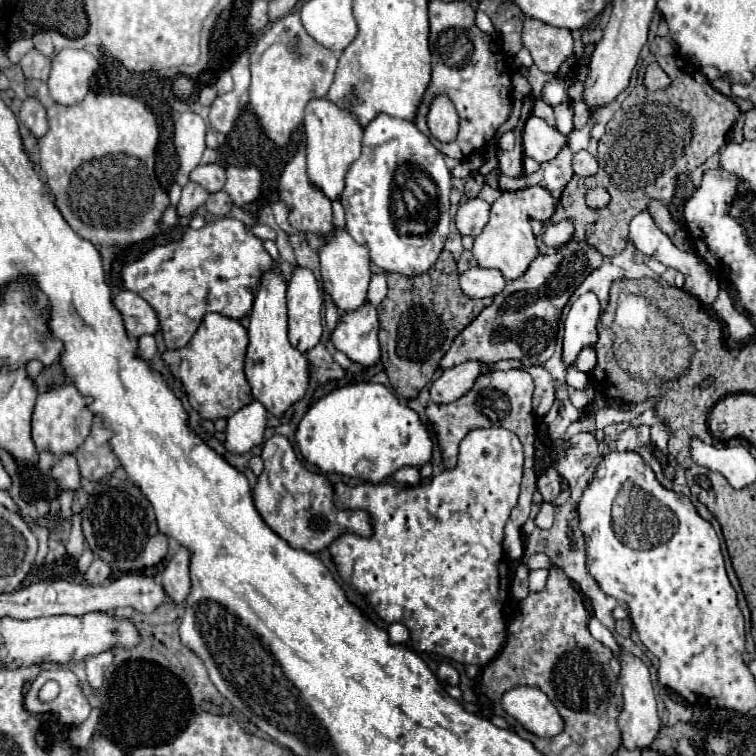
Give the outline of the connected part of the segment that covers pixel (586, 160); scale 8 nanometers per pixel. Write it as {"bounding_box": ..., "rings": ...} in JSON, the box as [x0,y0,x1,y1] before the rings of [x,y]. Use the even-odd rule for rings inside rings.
{"bounding_box":[572,151,598,177],"rings":[[[578,151],[572,159],[572,167],[574,167],[574,173],[576,175],[582,175],[582,177],[588,177],[588,175],[596,175],[598,171],[598,161],[596,157],[592,157],[588,151]]]}

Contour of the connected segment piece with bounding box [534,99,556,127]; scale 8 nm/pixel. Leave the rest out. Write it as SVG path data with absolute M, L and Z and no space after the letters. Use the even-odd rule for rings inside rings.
M538 99L538 101L536 101L536 105L534 105L534 115L536 115L536 117L540 117L540 119L544 119L550 127L556 127L552 107L550 107L550 105L546 105L542 99Z

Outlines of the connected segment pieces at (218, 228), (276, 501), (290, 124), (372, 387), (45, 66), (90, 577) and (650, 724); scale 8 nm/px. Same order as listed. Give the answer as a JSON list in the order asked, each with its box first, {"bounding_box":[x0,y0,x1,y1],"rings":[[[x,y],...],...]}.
[{"bounding_box":[120,219,272,349],"rings":[[[210,219],[202,229],[186,229],[180,241],[158,245],[144,257],[126,263],[120,275],[124,287],[138,293],[154,309],[166,347],[180,349],[210,311],[230,319],[246,317],[252,309],[256,283],[260,283],[260,271],[268,271],[268,267],[272,267],[272,257],[242,221]]]},{"bounding_box":[252,435,372,553],"rings":[[[274,435],[262,445],[264,471],[252,491],[254,505],[264,523],[274,529],[290,547],[308,553],[328,547],[344,531],[368,537],[372,533],[368,515],[364,511],[340,511],[332,503],[332,485],[326,475],[308,471],[296,457],[286,437]]]},{"bounding_box":[250,15,338,145],"rings":[[[290,15],[274,21],[258,39],[252,55],[250,107],[260,119],[260,125],[276,145],[286,145],[290,135],[304,119],[306,103],[314,97],[324,97],[334,81],[338,59],[336,53],[320,47],[302,27],[300,15]]]},{"bounding_box":[296,383,432,483],"rings":[[[352,383],[346,387],[338,387],[330,391],[328,395],[320,397],[298,423],[296,443],[302,457],[308,463],[316,465],[322,473],[338,473],[338,475],[356,477],[358,475],[356,463],[362,459],[370,461],[370,469],[368,473],[364,473],[364,479],[368,479],[370,483],[380,483],[382,479],[390,477],[392,473],[396,473],[398,469],[406,465],[422,467],[432,457],[432,439],[426,427],[422,425],[422,421],[418,419],[418,415],[412,409],[404,407],[388,387],[378,383]]]},{"bounding_box":[20,49,50,81],"rings":[[[32,49],[32,51],[28,51],[28,53],[22,57],[20,67],[22,67],[22,71],[24,71],[26,77],[46,81],[46,79],[48,79],[48,71],[50,71],[50,59],[48,59],[46,55],[42,55],[40,51]]]},{"bounding_box":[84,557,112,585],"rings":[[[96,557],[96,559],[92,561],[92,565],[90,565],[90,569],[86,571],[84,577],[86,577],[86,581],[88,581],[90,585],[100,585],[100,583],[108,581],[110,573],[112,573],[110,565],[108,565],[106,561],[102,561],[100,557]]]},{"bounding_box":[588,617,660,749],"rings":[[[592,617],[590,623],[588,623],[588,629],[592,633],[594,639],[602,641],[606,647],[610,647],[614,651],[614,655],[618,657],[620,665],[622,665],[622,683],[624,683],[624,707],[622,707],[622,713],[620,713],[620,729],[622,729],[622,745],[628,747],[628,749],[642,749],[642,747],[650,747],[652,741],[656,739],[658,731],[660,731],[660,719],[658,719],[658,713],[656,713],[656,697],[654,697],[654,691],[652,691],[652,681],[650,681],[650,673],[648,673],[648,667],[638,659],[638,657],[632,657],[632,655],[624,655],[620,653],[612,633],[596,619]]]}]

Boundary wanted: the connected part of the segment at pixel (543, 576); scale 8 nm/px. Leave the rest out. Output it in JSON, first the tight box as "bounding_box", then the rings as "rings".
{"bounding_box":[530,569,548,593],"rings":[[[536,569],[530,571],[530,591],[538,593],[546,587],[546,579],[548,579],[548,569]]]}

